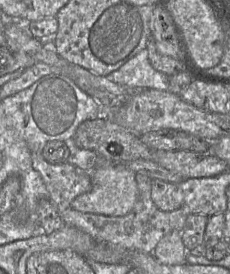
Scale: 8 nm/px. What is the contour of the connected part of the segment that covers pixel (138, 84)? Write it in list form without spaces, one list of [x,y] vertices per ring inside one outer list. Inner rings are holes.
[[[147,48],[106,77],[128,87],[132,92],[143,89],[169,90],[169,77],[152,67]]]

